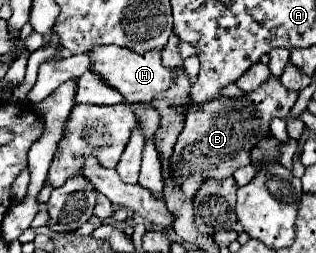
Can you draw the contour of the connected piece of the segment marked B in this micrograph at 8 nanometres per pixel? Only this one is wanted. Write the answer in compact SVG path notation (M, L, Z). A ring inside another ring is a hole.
M270 77L260 89L244 95L242 99L226 99L218 97L210 101L202 111L190 113L184 125L184 133L180 133L180 141L176 141L176 149L172 151L172 181L180 187L186 199L194 199L198 187L206 179L226 179L236 169L250 163L250 149L258 143L258 139L270 133L272 117L288 117L288 111L296 103L298 93L284 89L284 85Z

